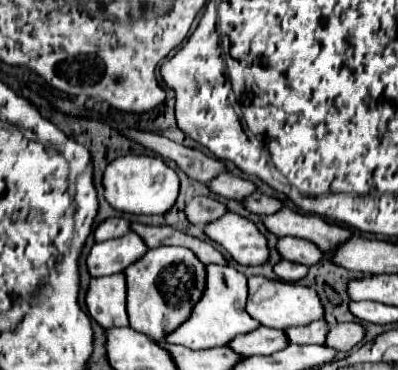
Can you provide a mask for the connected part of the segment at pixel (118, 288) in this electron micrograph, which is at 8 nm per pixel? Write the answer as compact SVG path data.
M122 273L92 279L86 291L86 307L92 319L104 327L126 327L126 279Z

